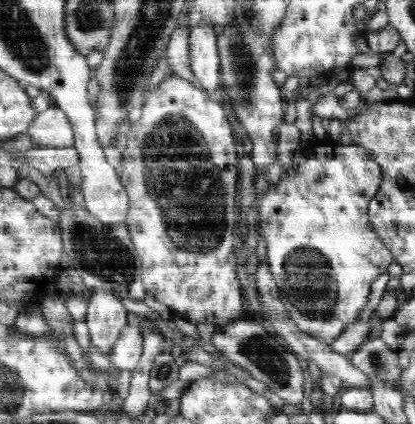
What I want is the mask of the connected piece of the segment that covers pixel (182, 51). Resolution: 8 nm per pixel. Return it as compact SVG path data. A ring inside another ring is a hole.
M178 27L172 31L169 43L166 47L166 58L170 64L170 70L174 70L176 77L194 81L194 72L190 68L189 56L189 30Z

